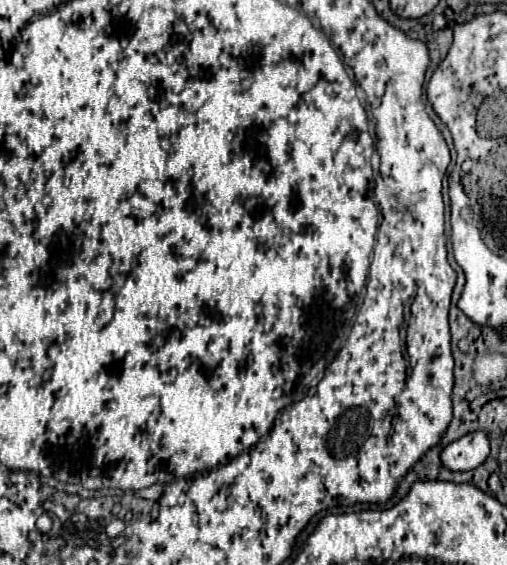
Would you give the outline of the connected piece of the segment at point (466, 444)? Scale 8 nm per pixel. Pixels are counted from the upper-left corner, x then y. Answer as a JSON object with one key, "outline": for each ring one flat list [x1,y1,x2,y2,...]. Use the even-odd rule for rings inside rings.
{"outline":[[484,431,468,433,466,437,450,443,442,449,440,459,444,467,452,471,470,471,486,461,490,453,490,441]]}

